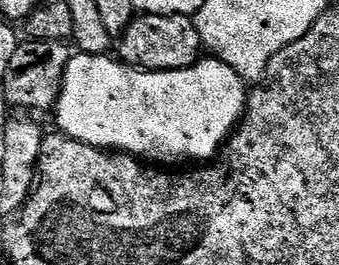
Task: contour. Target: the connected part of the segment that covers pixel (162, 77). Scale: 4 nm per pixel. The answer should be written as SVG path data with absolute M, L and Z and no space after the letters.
M78 51L70 58L69 65L66 66L65 81L62 84L61 97L55 105L57 120L61 123L60 131L69 135L73 139L82 140L85 143L97 147L116 148L118 151L124 151L132 156L136 156L146 162L161 162L157 160L197 160L193 162L209 162L214 159L224 149L228 139L233 135L238 124L241 123L247 111L247 95L245 96L245 84L242 73L236 68L226 64L220 58L202 58L189 68L167 69L165 71L146 71L140 66L134 66L132 63L122 62L112 55L91 56L87 52Z

